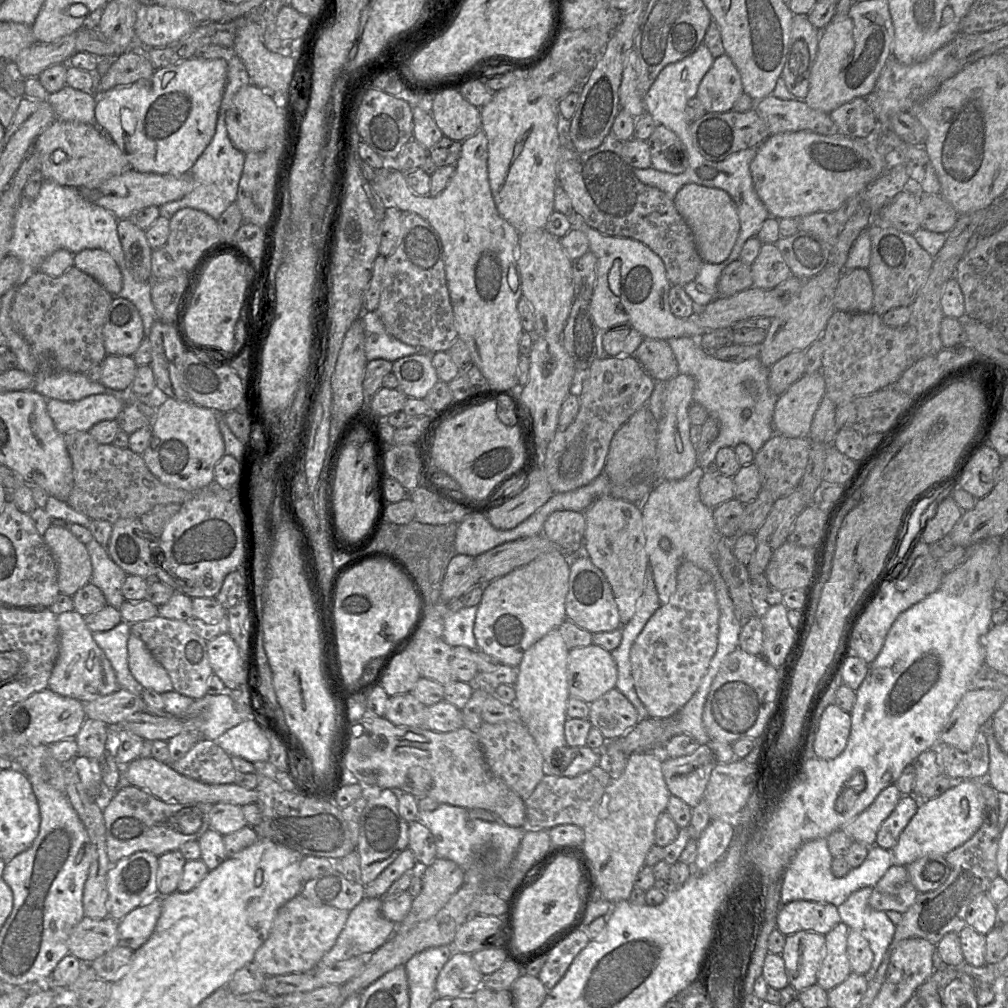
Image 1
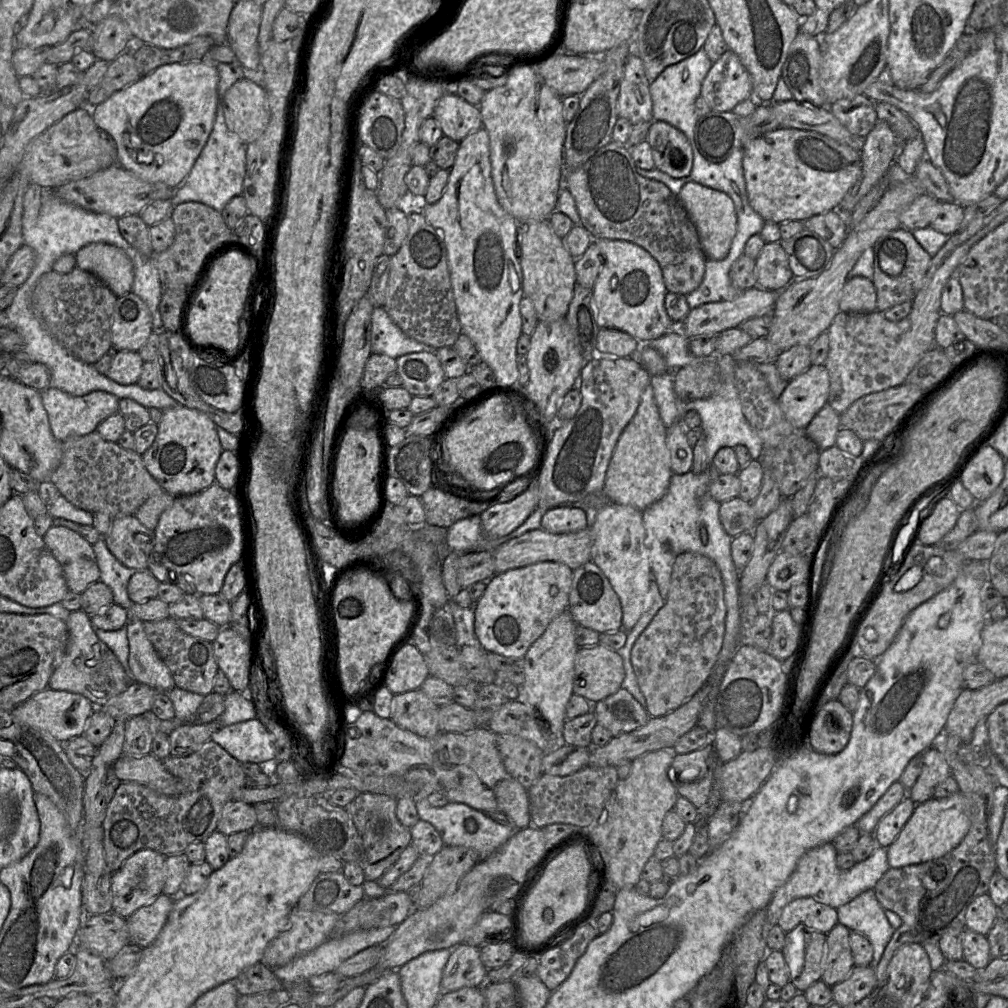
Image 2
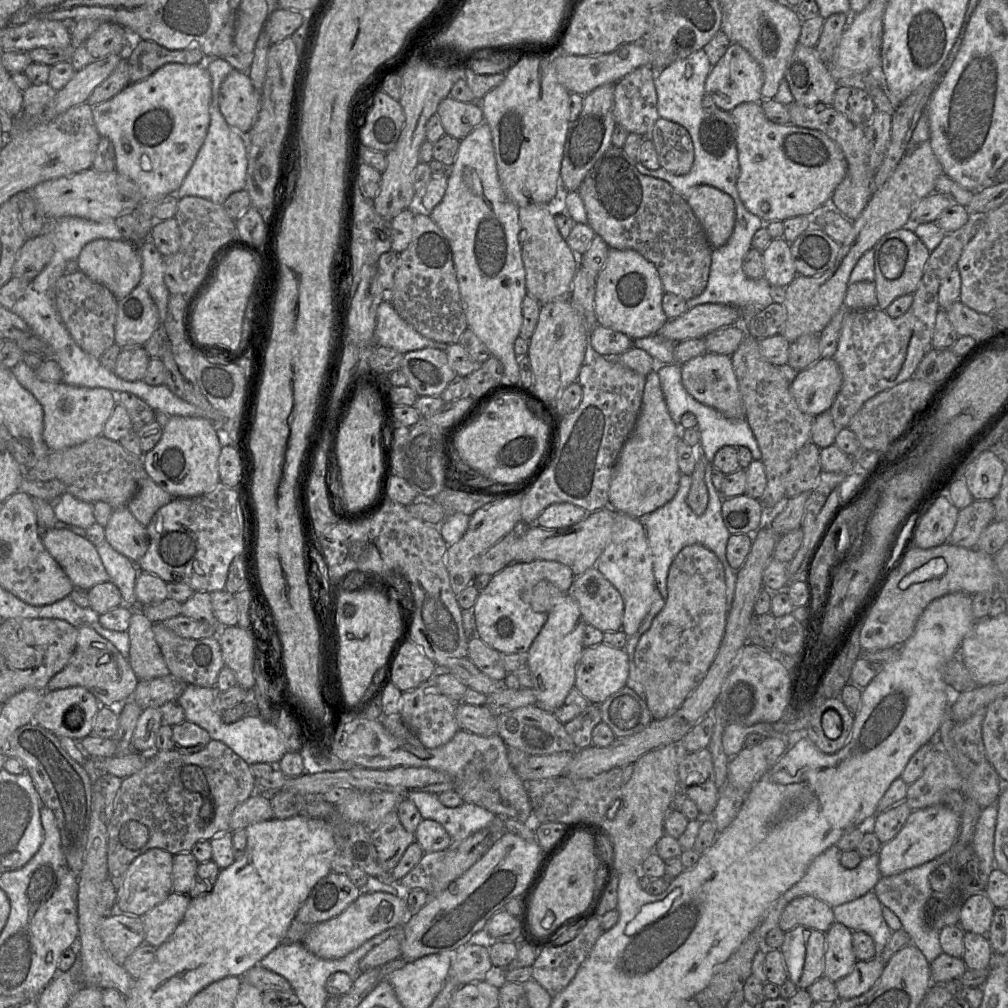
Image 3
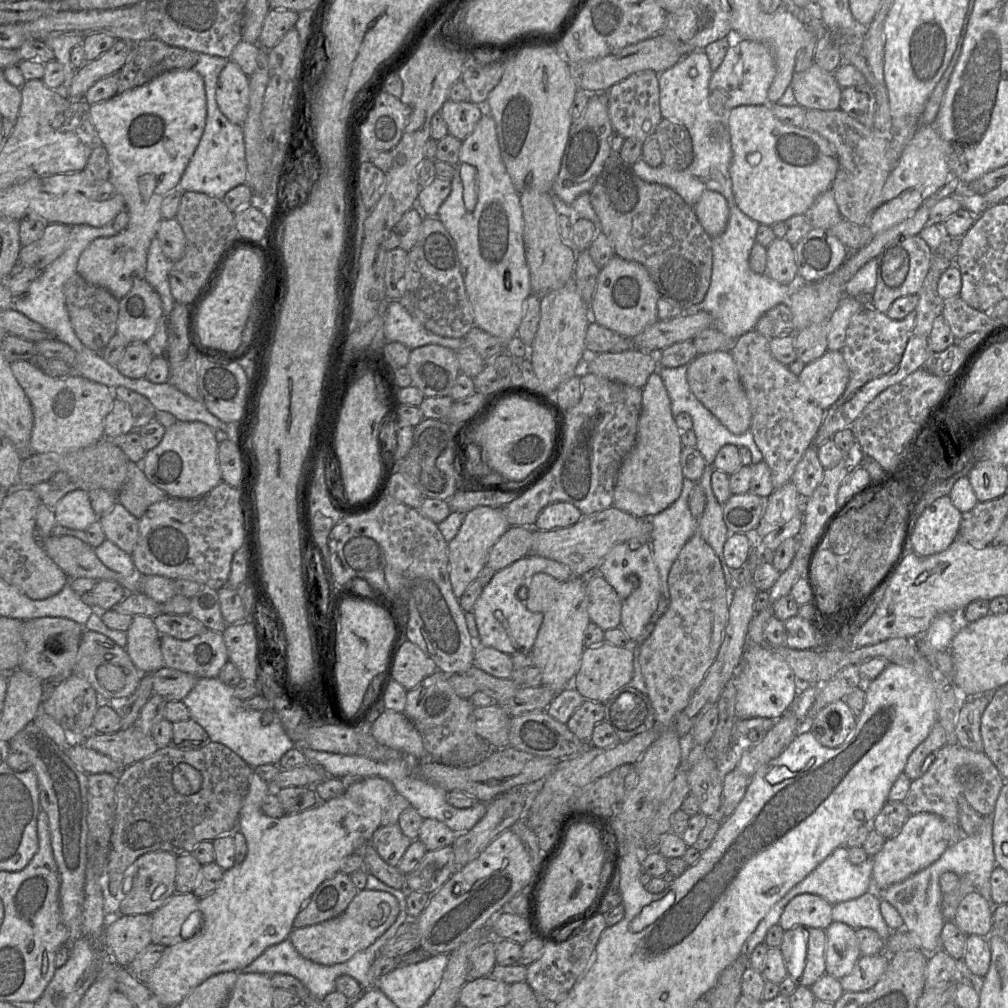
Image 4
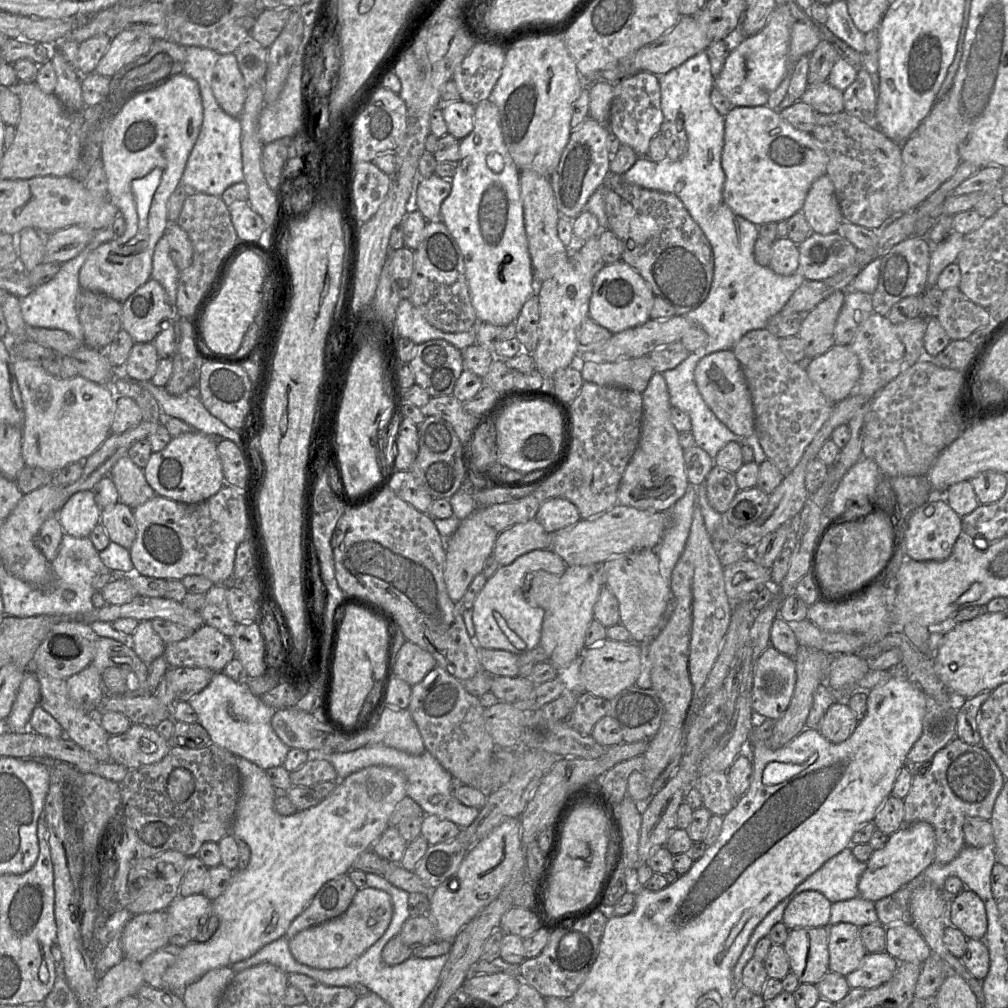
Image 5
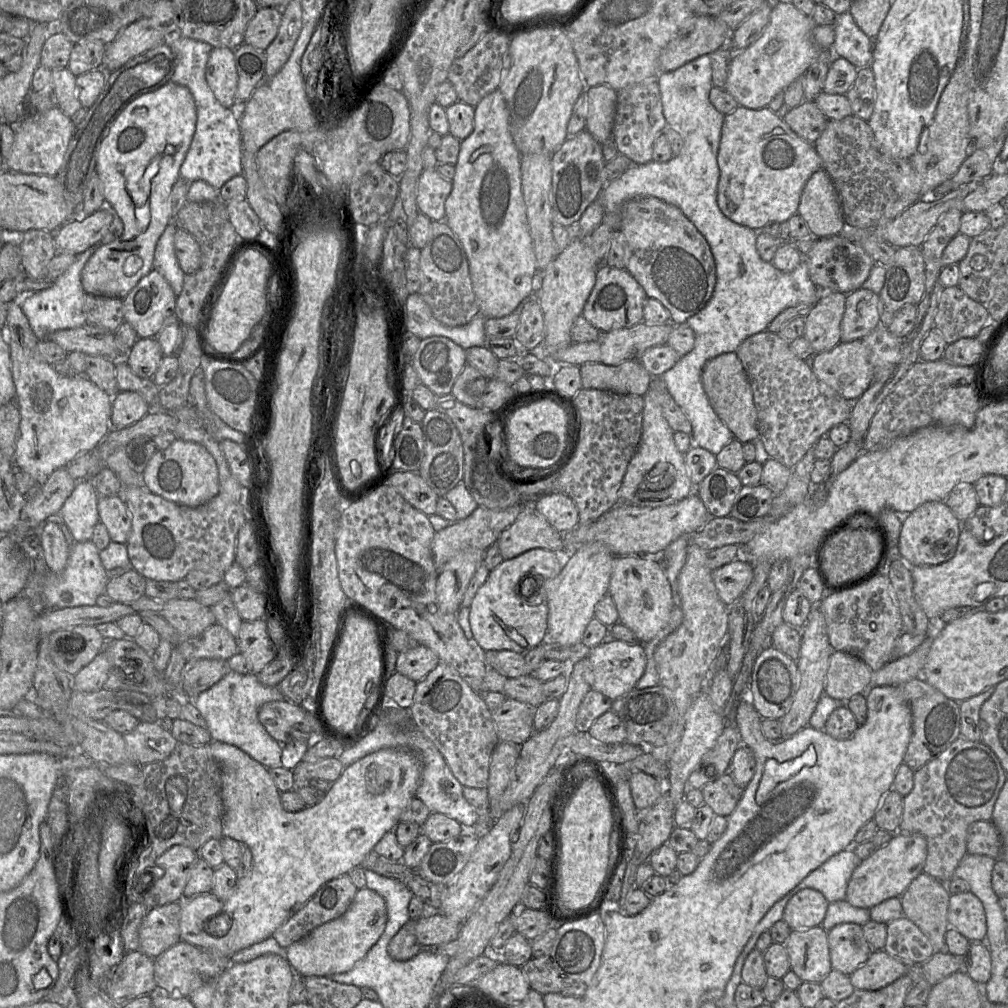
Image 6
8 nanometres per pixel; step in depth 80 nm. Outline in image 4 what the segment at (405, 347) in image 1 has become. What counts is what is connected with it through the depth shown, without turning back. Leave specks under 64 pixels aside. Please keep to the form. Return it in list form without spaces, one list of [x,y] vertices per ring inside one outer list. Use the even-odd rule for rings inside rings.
[[[399,300],[388,303],[384,336],[386,341],[400,342],[409,349],[437,344],[457,351],[465,343],[465,336],[463,338],[443,337],[426,330],[416,318],[408,313]]]

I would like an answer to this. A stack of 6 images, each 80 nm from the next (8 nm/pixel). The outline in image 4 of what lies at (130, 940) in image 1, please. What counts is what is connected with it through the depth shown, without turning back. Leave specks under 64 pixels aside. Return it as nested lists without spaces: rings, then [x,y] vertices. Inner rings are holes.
[[[193,892],[175,893],[152,916],[152,943],[165,946],[183,940],[182,928],[192,912],[199,910],[200,898]]]

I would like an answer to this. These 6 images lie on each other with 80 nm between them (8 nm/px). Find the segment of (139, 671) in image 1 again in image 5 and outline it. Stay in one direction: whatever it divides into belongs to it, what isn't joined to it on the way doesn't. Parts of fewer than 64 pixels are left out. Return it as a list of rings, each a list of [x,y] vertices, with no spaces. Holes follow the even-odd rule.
[[[142,620],[132,634],[132,648],[137,656],[147,665],[162,656],[165,642],[153,629],[149,620]]]

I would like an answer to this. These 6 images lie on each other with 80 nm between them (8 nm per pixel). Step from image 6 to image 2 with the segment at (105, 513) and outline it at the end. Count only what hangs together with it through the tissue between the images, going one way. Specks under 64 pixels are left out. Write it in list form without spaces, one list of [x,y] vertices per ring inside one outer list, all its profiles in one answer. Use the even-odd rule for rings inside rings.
[[[135,515],[113,518],[111,528],[103,538],[122,564],[134,570],[147,570],[155,534]]]

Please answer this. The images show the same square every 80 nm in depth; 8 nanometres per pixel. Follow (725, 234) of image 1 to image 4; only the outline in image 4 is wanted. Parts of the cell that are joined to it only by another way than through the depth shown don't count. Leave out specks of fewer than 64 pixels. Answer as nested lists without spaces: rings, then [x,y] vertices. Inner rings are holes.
[[[710,190],[703,192],[693,210],[710,238],[724,233],[729,220],[729,206],[720,193]]]

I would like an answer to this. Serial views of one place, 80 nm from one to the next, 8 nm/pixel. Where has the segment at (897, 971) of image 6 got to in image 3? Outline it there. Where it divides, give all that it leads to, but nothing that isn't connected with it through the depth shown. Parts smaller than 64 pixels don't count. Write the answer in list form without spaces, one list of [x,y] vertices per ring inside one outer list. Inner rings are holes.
[[[879,957],[857,961],[851,972],[835,982],[838,998],[847,1000],[858,997],[870,990],[881,977],[885,963]]]

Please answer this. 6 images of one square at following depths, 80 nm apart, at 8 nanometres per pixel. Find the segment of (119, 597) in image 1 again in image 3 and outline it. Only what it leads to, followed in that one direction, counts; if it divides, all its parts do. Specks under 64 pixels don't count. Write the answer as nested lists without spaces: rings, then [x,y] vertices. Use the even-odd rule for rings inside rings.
[[[107,540],[97,545],[96,548],[110,577],[110,581],[121,592],[122,604],[132,609],[139,608],[135,594],[135,584],[139,574],[136,564],[123,554],[117,552]]]

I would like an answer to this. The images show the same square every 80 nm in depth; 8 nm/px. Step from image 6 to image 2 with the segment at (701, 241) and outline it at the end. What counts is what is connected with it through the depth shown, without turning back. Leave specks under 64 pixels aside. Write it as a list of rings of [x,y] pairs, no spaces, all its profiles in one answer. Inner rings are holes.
[[[611,140],[583,165],[573,171],[567,171],[563,146],[560,187],[567,188],[572,194],[581,219],[580,224],[592,234],[592,238],[626,240],[644,248],[659,263],[666,290],[687,295],[700,286],[708,260],[701,247],[696,227],[678,197],[665,184],[639,175],[636,169],[630,147]]]

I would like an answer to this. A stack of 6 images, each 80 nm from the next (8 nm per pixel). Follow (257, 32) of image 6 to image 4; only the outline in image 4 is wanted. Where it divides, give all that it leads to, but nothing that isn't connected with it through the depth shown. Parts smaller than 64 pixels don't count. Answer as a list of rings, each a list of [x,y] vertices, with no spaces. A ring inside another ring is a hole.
[[[270,9],[263,22],[258,44],[265,50],[273,48],[293,27],[299,12],[290,9]]]

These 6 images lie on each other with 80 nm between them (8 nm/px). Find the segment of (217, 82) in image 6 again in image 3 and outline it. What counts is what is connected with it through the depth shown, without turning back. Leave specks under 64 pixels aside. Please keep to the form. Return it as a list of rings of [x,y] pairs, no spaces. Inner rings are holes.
[[[233,69],[221,84],[219,106],[226,122],[237,132],[247,135],[255,124],[260,111],[261,93],[256,90],[247,72]]]

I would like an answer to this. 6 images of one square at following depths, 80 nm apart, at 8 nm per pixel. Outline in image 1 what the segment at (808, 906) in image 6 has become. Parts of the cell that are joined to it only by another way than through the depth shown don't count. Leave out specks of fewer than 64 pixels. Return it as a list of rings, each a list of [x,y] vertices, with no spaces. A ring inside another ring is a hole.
[[[797,900],[781,906],[776,927],[784,936],[802,930],[813,930],[826,935],[840,922],[838,907],[835,905]]]

